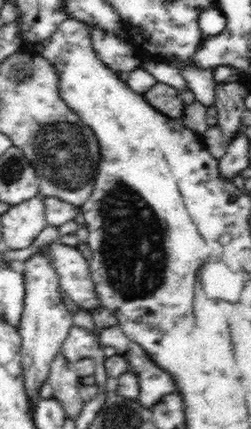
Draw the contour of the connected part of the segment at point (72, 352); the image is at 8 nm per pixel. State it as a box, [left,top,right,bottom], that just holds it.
[60,326,108,392]

